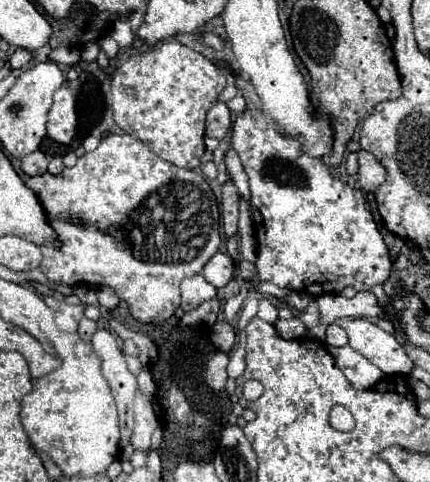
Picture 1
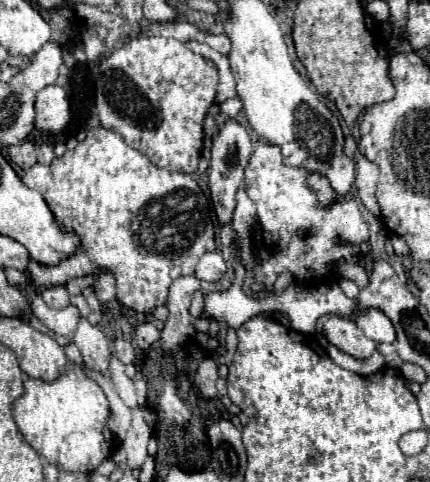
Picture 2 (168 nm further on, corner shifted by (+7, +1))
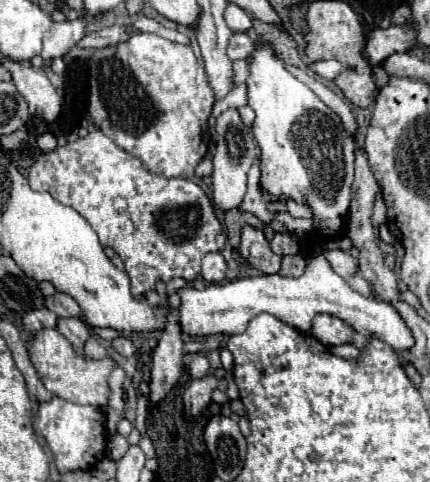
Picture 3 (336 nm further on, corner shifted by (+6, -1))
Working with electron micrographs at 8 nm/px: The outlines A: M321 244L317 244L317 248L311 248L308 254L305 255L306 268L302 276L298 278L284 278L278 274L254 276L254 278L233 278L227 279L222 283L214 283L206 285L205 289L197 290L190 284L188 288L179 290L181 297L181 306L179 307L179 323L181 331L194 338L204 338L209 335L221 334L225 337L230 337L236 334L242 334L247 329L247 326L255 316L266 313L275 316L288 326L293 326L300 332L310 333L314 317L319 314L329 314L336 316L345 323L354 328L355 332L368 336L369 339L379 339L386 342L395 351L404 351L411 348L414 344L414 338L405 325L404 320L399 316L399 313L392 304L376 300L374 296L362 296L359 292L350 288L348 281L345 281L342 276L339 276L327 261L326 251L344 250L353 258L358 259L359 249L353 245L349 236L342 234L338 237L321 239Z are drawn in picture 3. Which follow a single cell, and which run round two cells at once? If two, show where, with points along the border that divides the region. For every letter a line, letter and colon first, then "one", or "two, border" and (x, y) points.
A: one

